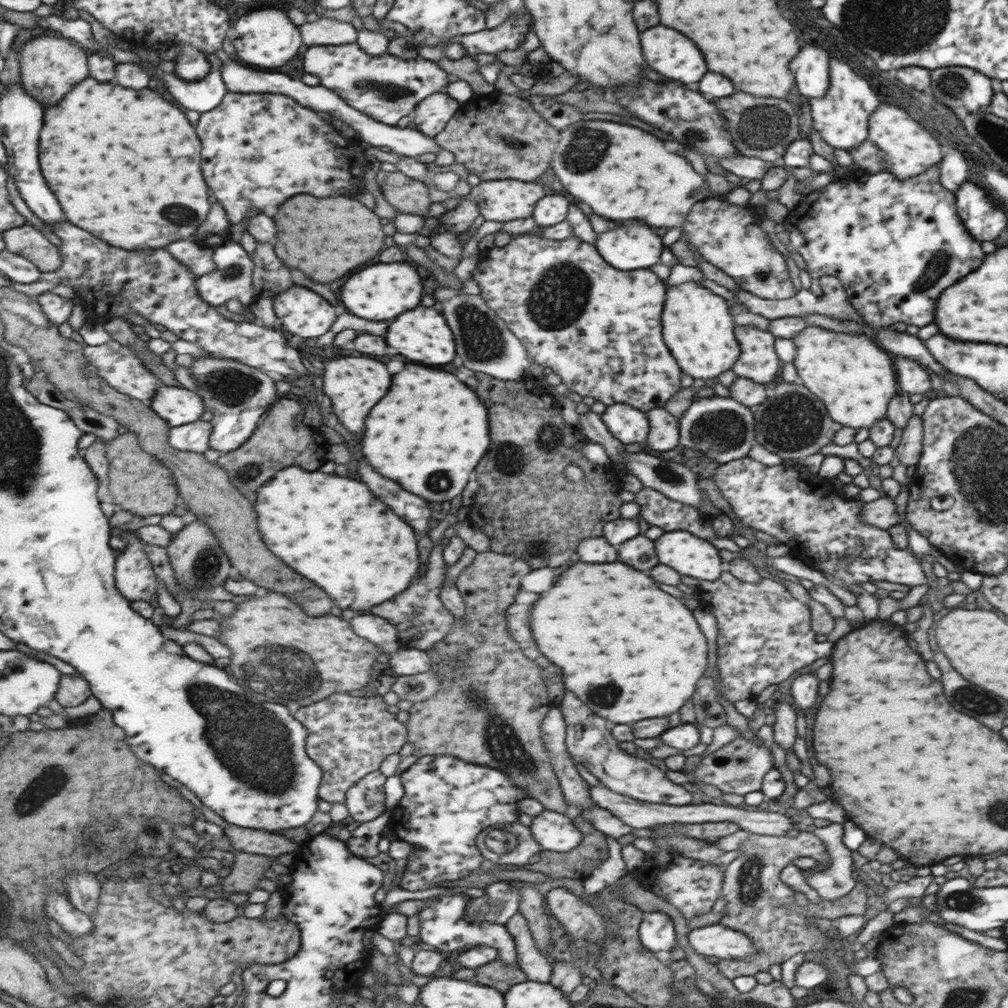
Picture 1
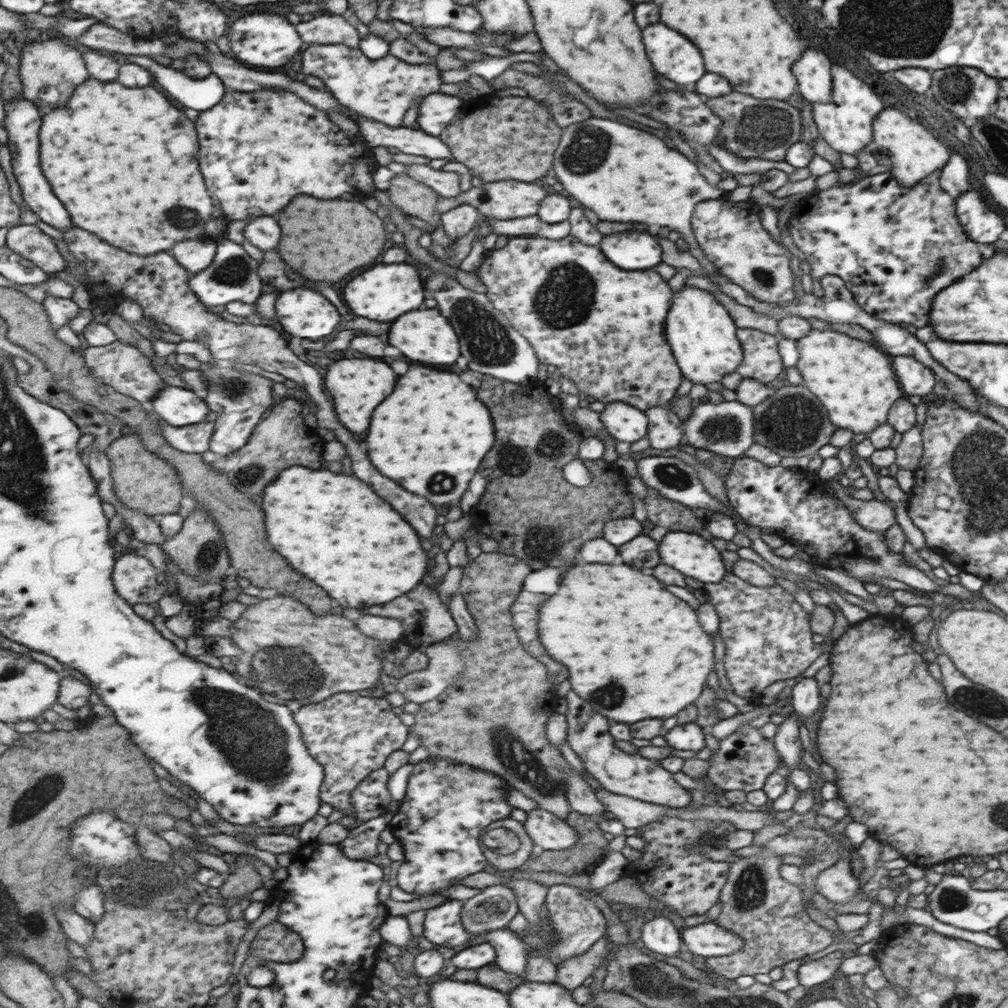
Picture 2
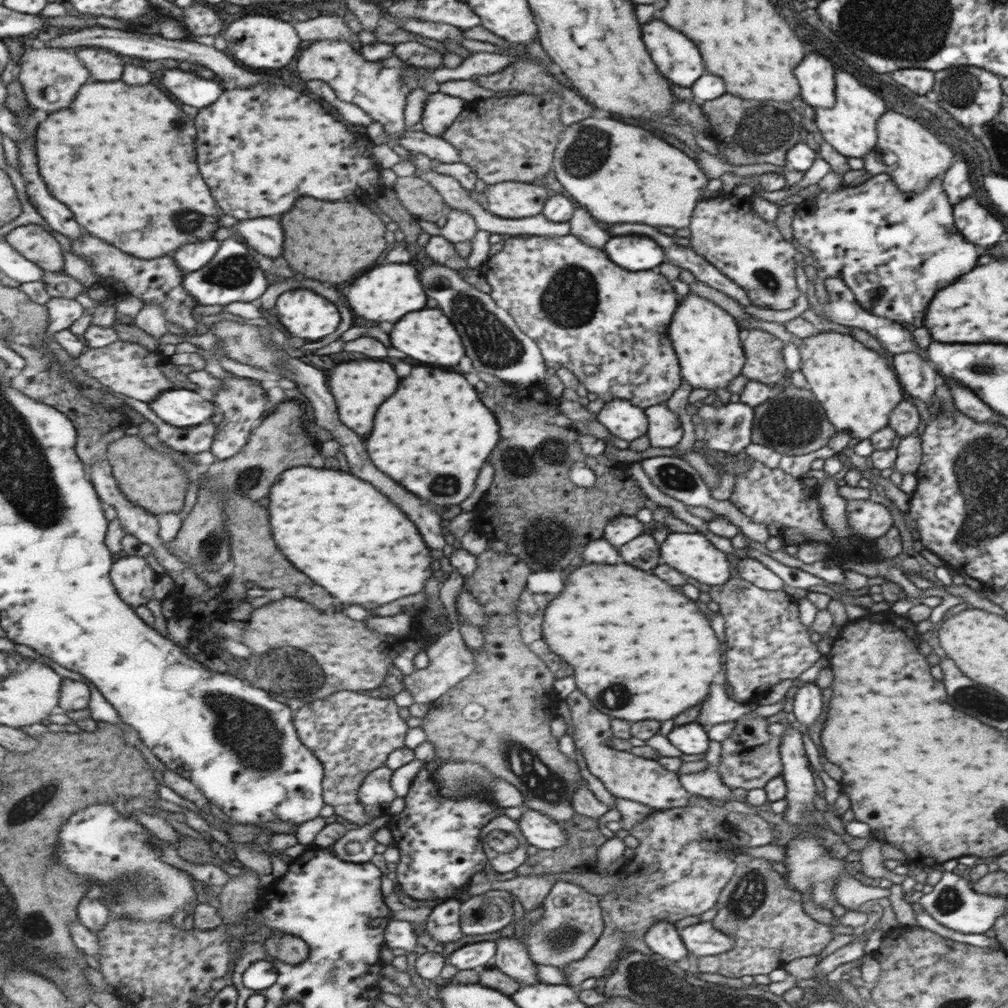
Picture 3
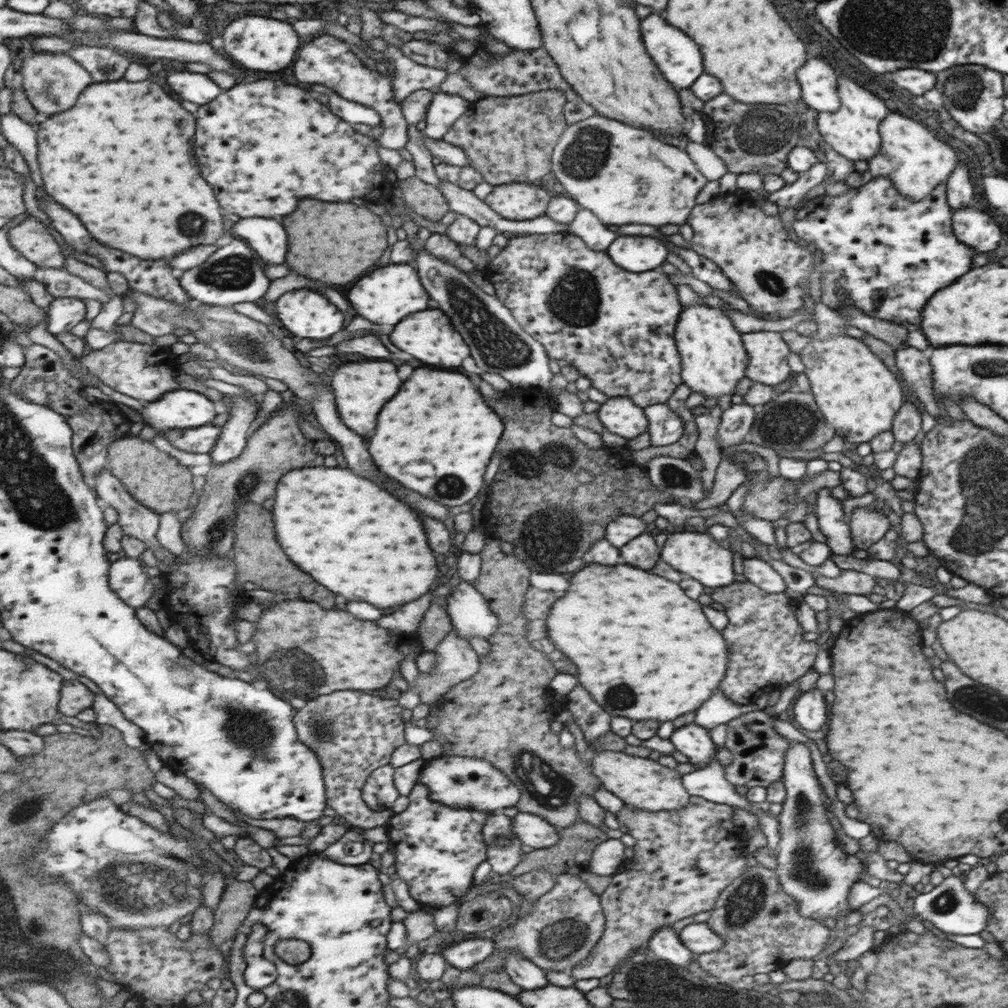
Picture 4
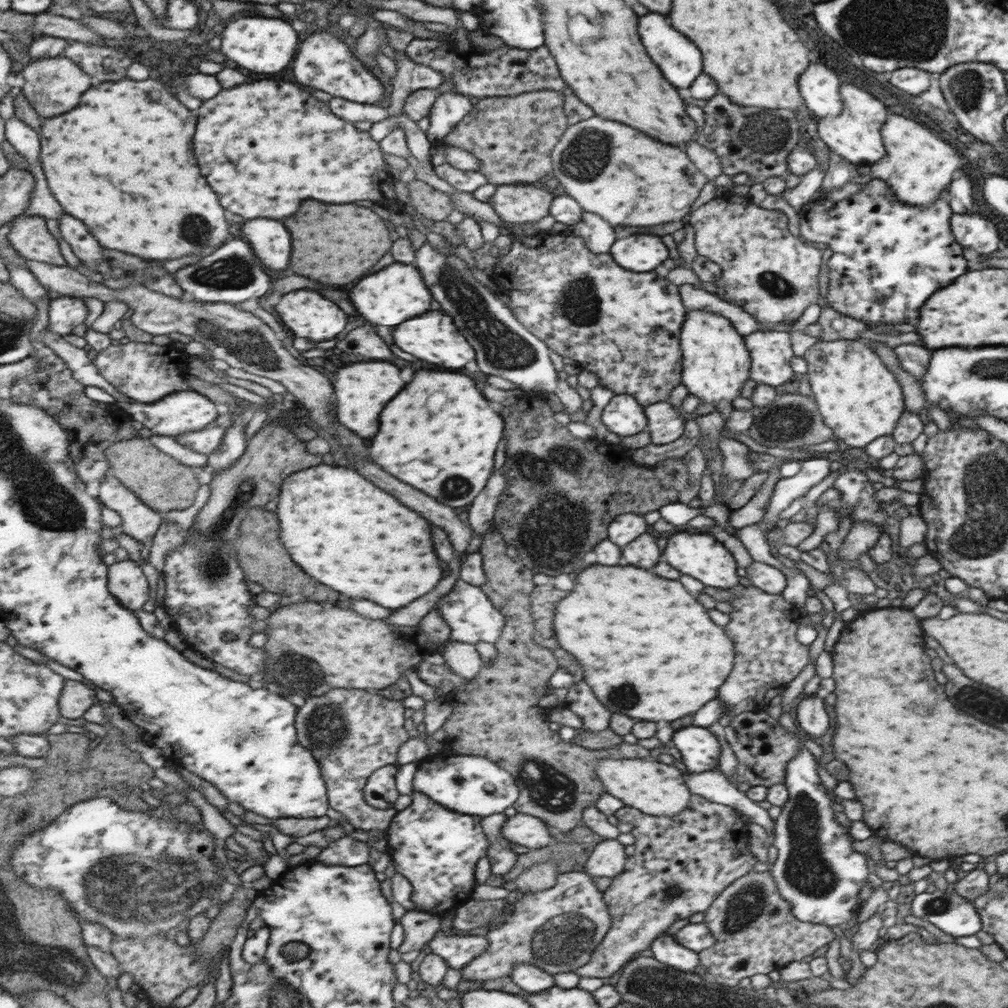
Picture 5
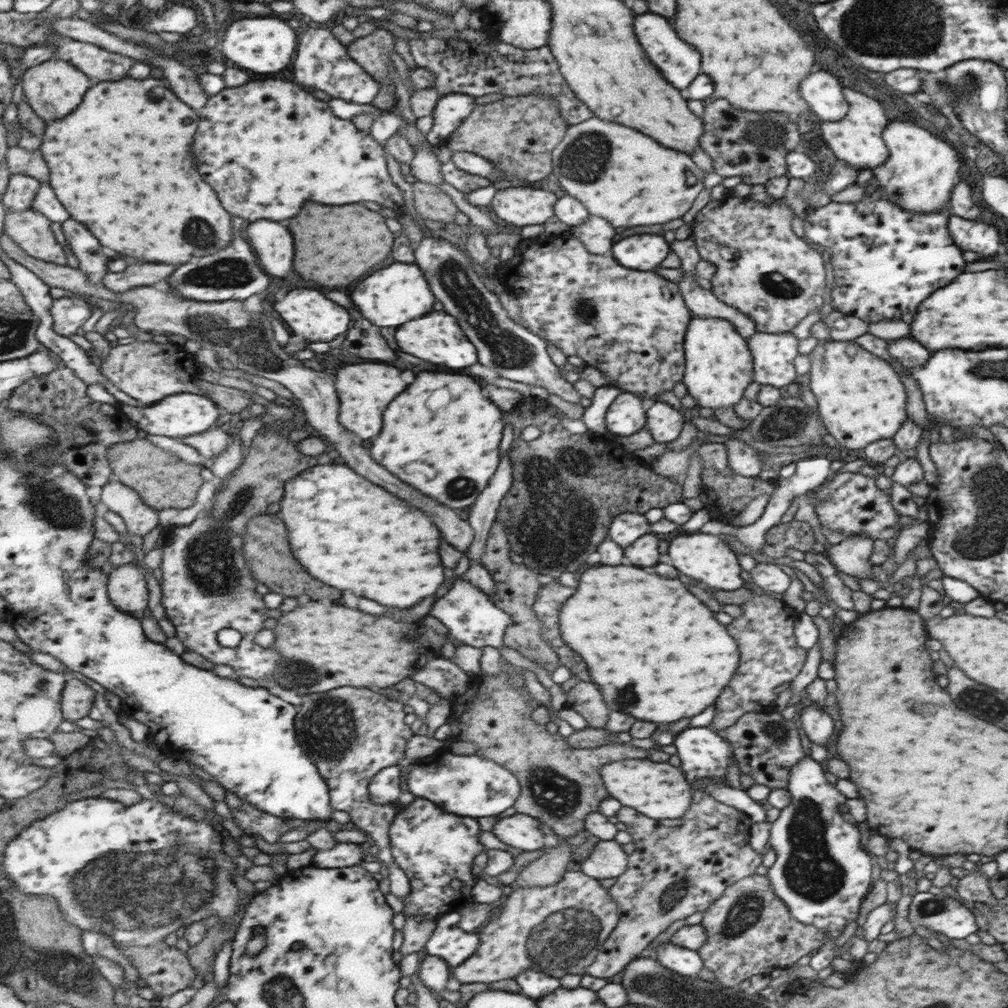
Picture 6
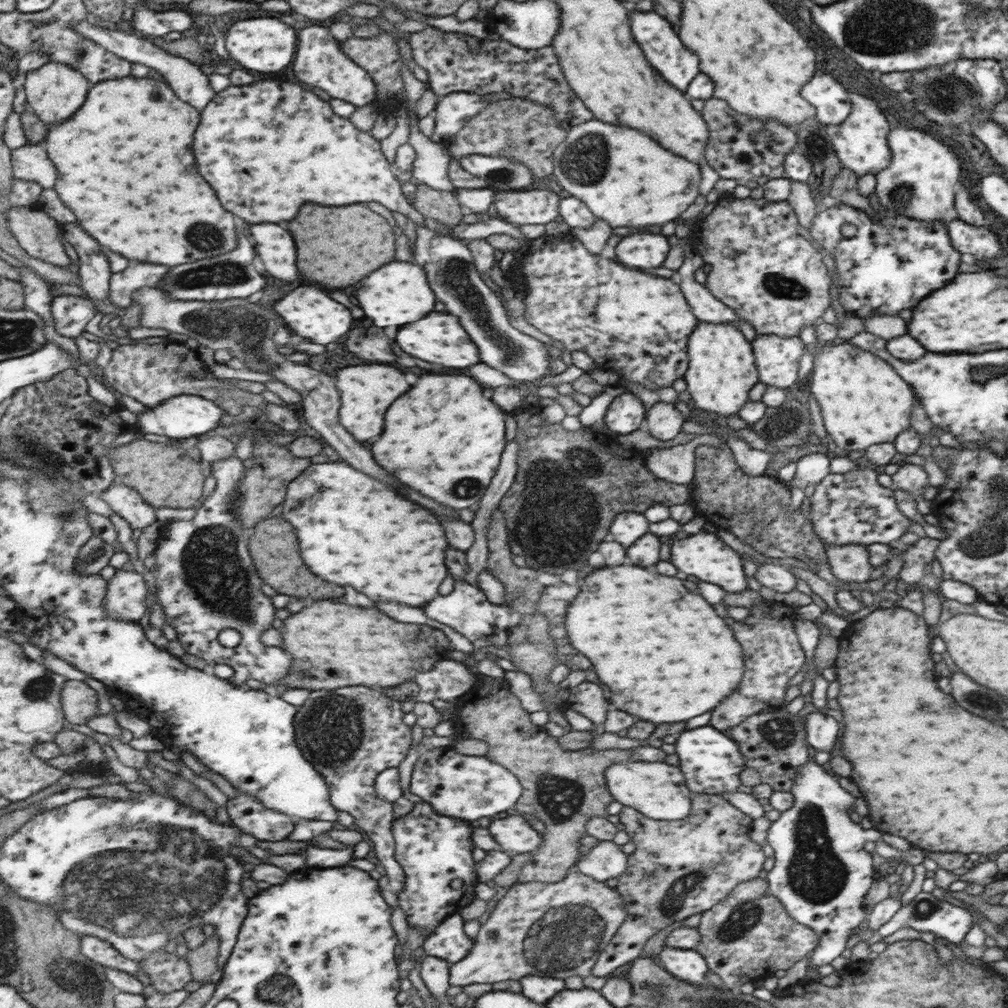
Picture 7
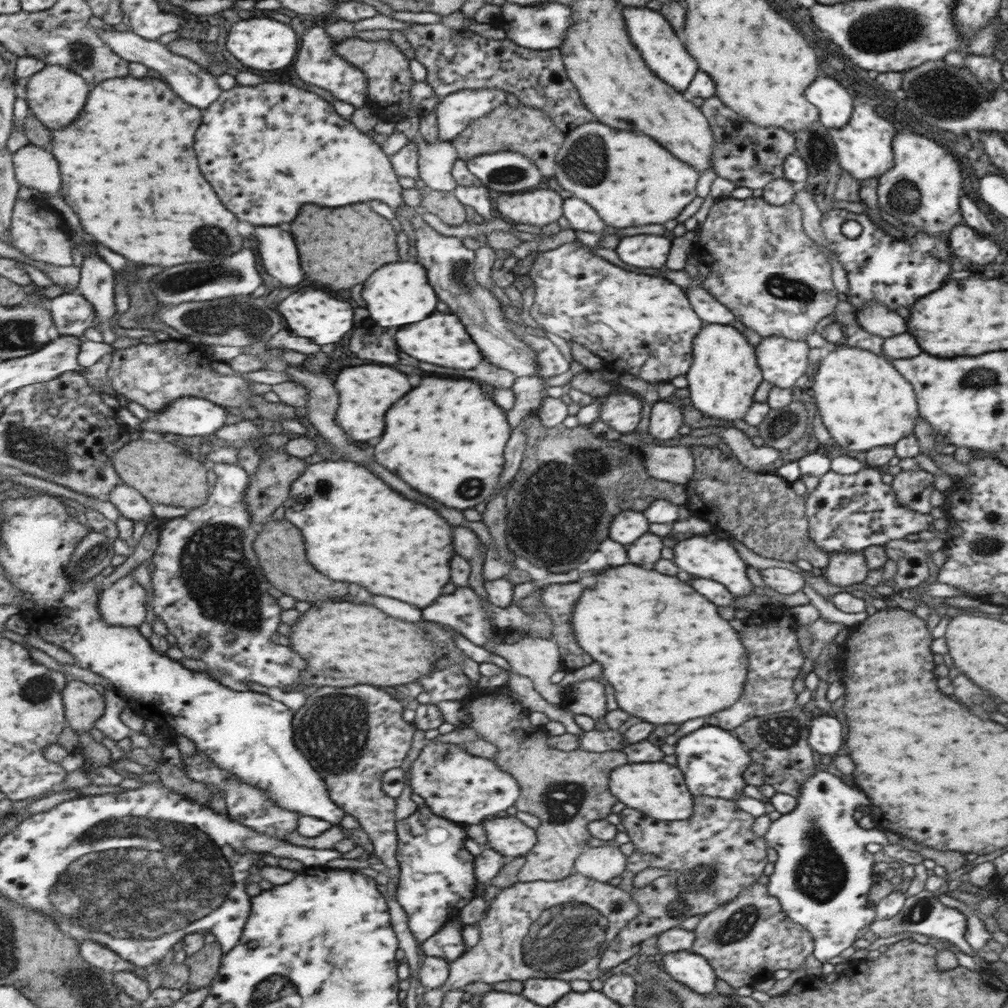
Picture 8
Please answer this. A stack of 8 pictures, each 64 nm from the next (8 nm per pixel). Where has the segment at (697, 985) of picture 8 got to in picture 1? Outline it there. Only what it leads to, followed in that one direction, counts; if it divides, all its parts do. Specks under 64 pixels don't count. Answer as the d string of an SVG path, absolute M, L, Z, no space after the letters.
M663 912L640 913L640 923L637 927L637 934L640 943L649 951L660 954L662 950L669 952L676 946L675 933L671 919Z

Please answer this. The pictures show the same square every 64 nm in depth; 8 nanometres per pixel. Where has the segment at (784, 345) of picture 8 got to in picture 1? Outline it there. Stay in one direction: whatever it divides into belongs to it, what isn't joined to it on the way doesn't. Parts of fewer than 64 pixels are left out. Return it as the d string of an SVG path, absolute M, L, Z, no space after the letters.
M736 326L736 337L741 349L739 360L732 371L741 378L769 384L779 372L779 360L773 352L771 332L755 326Z

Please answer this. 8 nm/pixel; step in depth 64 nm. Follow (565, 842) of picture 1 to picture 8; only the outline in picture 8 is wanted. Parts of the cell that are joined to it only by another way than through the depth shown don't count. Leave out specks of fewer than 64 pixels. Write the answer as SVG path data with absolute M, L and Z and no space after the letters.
M507 815L506 817L492 817L484 819L480 822L485 834L487 835L486 843L489 844L489 849L495 850L504 857L510 859L512 857L523 857L527 853L531 852L533 846L537 841L536 831L523 825L513 815Z

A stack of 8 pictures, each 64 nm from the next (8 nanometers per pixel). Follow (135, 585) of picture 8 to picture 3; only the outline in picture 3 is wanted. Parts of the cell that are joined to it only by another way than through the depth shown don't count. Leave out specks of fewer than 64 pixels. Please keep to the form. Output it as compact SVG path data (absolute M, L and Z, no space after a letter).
M140 556L120 558L112 568L112 582L120 597L135 608L155 598L155 584L159 581L149 562Z

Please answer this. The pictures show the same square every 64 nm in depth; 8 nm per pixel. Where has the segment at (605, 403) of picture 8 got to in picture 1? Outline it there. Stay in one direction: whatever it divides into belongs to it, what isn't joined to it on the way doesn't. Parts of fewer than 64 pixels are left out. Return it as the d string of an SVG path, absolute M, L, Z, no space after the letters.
M623 403L611 404L605 407L600 419L613 438L624 444L643 442L648 434L648 418L643 411Z

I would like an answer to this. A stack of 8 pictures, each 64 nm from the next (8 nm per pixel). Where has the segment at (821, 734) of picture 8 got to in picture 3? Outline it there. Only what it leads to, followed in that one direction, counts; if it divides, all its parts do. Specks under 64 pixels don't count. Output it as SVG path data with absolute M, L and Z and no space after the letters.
M812 682L801 683L797 685L797 690L793 694L793 702L791 702L791 721L795 724L798 722L804 726L811 726L817 716L823 710L823 702L821 702L820 688Z

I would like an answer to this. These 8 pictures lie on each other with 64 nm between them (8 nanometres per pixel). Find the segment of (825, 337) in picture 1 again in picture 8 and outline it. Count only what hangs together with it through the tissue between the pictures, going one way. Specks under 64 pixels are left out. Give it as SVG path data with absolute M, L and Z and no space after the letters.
M838 344L833 351L822 352L823 358L818 358L818 366L808 377L807 384L811 386L815 398L816 408L819 408L821 422L830 437L847 451L865 452L874 446L895 444L899 438L907 436L915 428L917 404L909 382L905 382L893 366L862 348L855 348Z

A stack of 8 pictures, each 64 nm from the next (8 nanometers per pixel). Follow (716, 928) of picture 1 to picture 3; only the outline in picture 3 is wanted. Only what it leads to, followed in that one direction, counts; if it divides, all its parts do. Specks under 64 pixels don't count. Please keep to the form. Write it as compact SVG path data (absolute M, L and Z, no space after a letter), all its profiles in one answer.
M699 921L679 933L687 951L698 958L727 952L734 945L734 940L717 930L711 921Z

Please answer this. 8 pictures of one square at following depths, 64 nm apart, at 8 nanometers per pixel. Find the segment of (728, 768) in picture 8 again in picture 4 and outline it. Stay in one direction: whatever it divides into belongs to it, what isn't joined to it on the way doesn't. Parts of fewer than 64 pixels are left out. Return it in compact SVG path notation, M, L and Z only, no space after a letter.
M695 724L681 726L673 730L669 740L675 746L675 750L686 756L689 763L697 765L698 769L703 768L715 755L715 744L709 737L709 731L702 726L695 726Z

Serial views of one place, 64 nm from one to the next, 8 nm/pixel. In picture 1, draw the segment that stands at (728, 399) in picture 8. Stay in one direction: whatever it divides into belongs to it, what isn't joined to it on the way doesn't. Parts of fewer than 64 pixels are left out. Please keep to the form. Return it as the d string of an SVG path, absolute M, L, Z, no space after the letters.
M697 281L665 286L661 334L677 366L691 378L715 378L739 360L739 343L733 338L733 322L723 298L711 294Z

